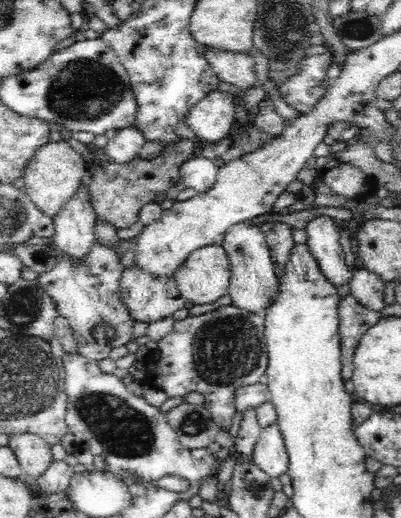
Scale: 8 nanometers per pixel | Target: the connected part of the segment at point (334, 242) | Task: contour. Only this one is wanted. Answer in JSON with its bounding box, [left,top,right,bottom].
[305,216,354,287]

